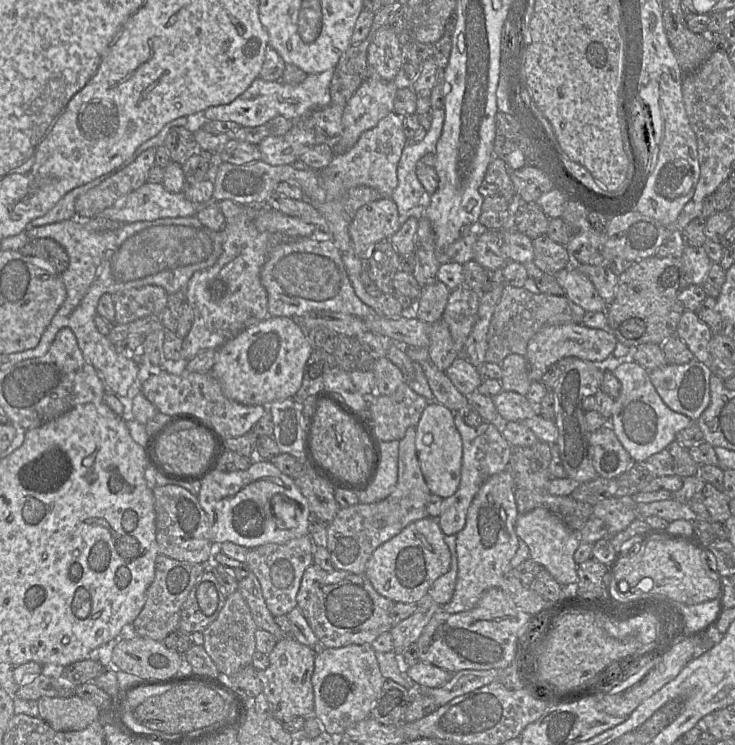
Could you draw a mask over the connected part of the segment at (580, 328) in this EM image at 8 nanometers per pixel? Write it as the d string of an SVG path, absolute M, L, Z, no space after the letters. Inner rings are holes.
M582 323L547 326L538 331L528 342L525 358L528 365L528 375L532 382L540 382L550 366L564 357L577 357L593 363L601 363L611 355L617 340L610 332L594 329Z

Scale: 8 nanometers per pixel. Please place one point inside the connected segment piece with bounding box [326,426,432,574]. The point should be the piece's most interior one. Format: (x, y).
(354, 534)

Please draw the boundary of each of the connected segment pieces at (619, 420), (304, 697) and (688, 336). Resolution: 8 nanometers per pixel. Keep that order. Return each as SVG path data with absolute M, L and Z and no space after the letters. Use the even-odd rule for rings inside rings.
M635 361L619 365L613 374L621 383L609 424L634 462L643 462L675 441L679 431L691 426L688 416L671 410L654 388L649 372Z
M287 635L278 640L268 654L269 666L263 671L257 671L271 714L278 721L287 722L295 717L306 718L314 713L314 691L311 680L315 656L312 647L301 644L291 635Z
M684 311L678 323L676 335L686 343L696 360L710 368L709 343L713 333L695 312Z

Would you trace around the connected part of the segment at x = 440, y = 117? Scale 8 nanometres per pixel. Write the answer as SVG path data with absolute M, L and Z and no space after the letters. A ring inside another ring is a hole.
M444 108L432 109L432 124L425 138L418 143L407 143L402 151L397 167L398 184L391 199L395 202L400 216L400 224L407 221L417 211L418 205L428 200L429 194L416 175L416 165L428 154L436 154L436 145L441 136L445 120Z

